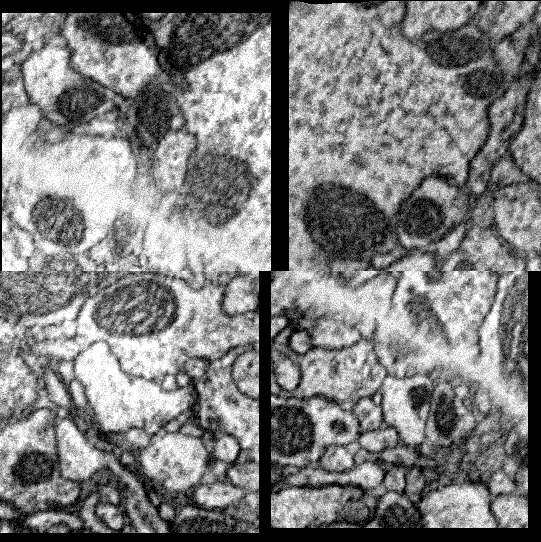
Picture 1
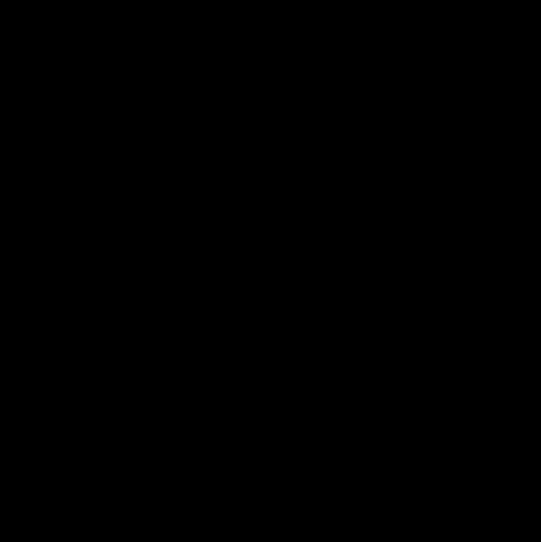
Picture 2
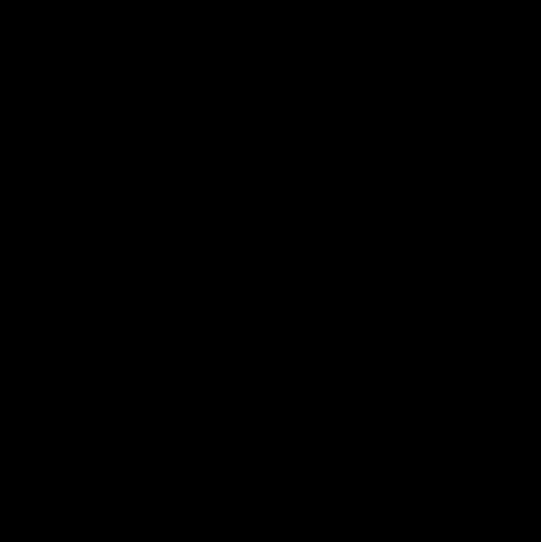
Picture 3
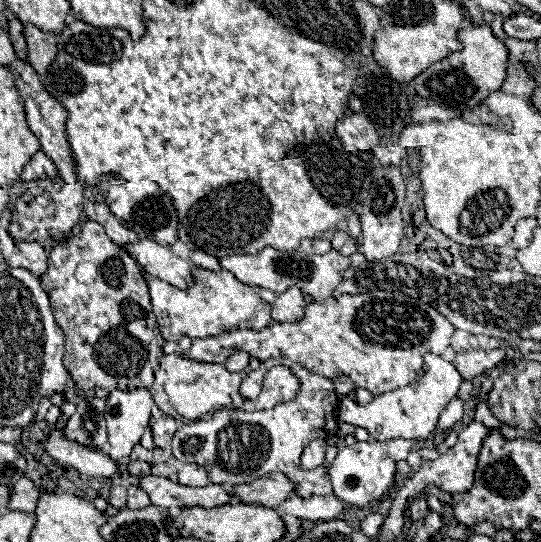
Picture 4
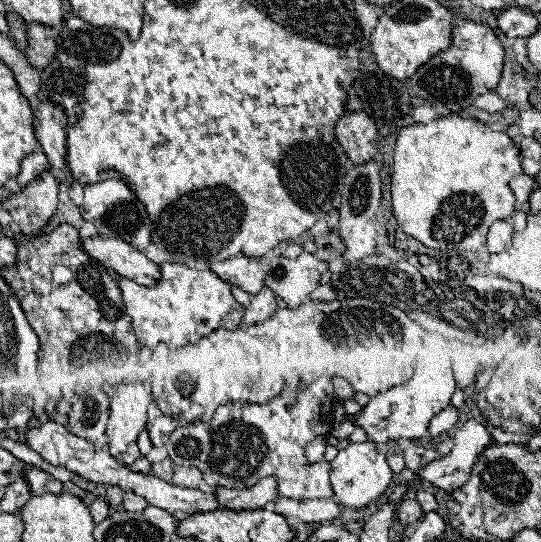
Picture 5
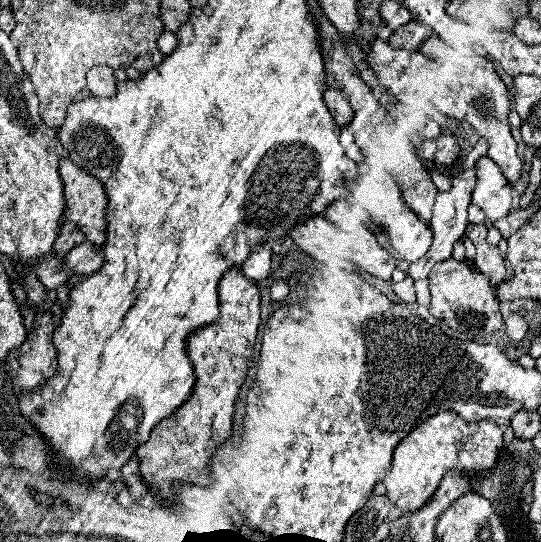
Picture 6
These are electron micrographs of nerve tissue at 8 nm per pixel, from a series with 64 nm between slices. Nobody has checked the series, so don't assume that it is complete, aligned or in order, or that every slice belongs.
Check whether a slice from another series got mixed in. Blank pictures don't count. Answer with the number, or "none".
6

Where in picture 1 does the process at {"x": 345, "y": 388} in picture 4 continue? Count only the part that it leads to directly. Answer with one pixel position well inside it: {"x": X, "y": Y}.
{"x": 195, "y": 367}

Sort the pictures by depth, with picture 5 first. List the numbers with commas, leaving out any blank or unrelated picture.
5, 4, 1

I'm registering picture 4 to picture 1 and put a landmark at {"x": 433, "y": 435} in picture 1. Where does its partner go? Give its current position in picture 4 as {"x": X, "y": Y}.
{"x": 100, "y": 451}

